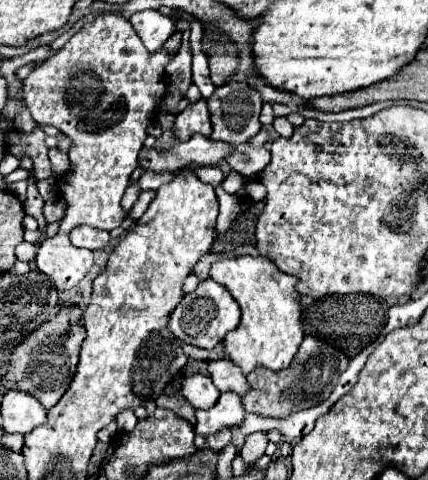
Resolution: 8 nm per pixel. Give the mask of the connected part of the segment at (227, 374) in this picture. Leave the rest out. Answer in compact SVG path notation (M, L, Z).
M228 359L210 361L208 371L210 371L210 377L212 377L214 385L220 391L234 391L240 397L250 391L250 385L248 385L244 373L236 365L232 365L232 361L228 361Z

